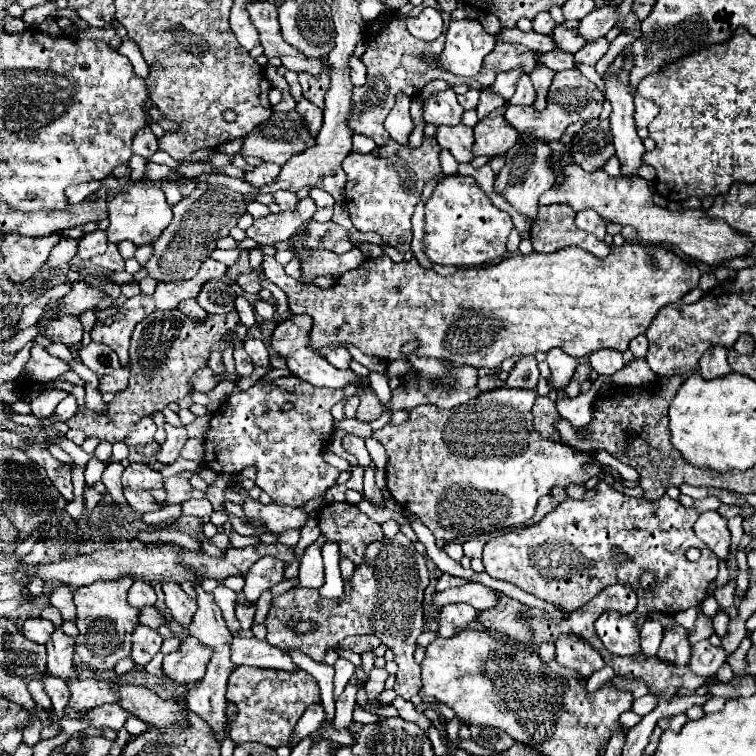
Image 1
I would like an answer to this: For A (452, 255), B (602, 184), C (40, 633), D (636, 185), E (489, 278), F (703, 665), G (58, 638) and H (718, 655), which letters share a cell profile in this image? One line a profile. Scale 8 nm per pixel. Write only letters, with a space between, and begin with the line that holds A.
A
B D
C
E
F H
G

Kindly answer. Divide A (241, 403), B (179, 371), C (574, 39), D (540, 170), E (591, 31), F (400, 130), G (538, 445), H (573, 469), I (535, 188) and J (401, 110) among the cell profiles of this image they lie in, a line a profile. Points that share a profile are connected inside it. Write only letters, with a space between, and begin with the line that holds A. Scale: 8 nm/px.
A
B
C
D I
E
F J
G H

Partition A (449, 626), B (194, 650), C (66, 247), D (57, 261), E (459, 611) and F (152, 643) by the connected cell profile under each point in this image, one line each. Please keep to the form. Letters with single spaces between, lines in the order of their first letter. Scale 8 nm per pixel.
A E
B
C D
F

